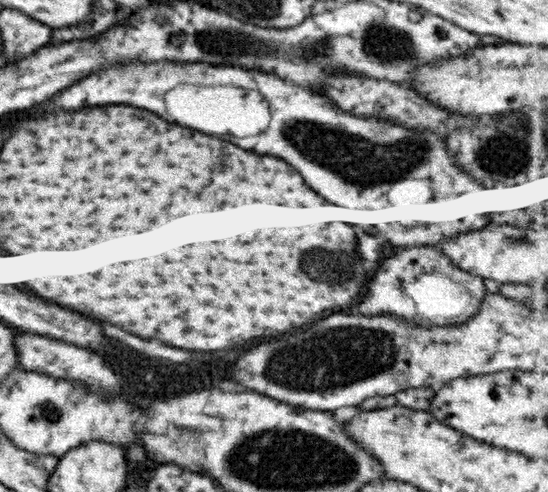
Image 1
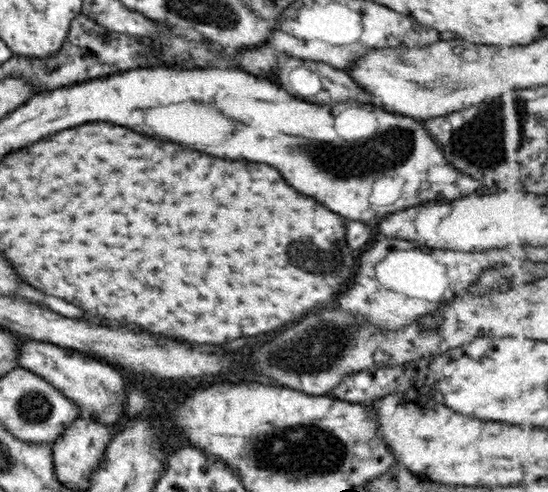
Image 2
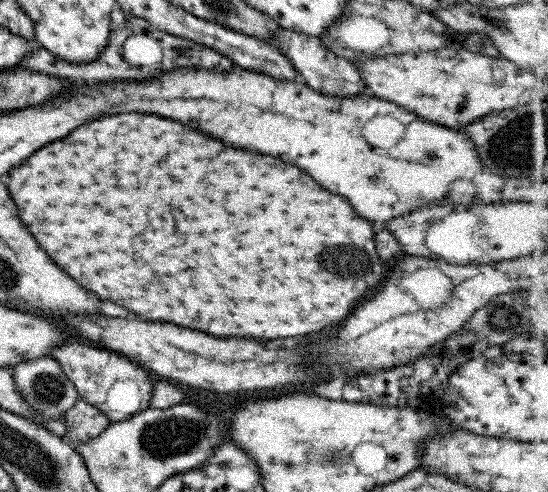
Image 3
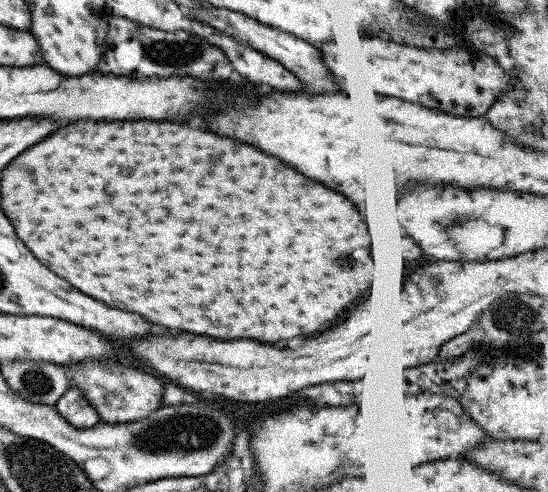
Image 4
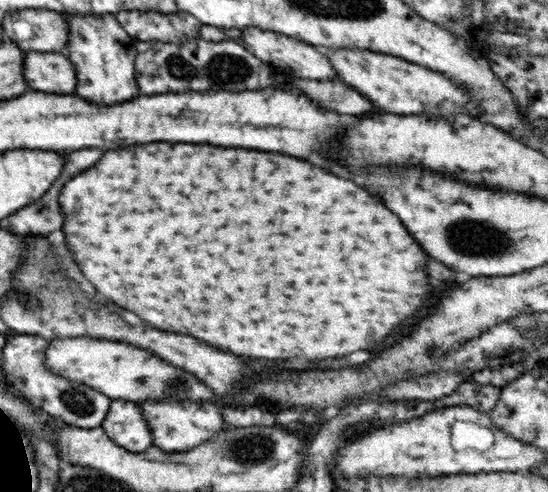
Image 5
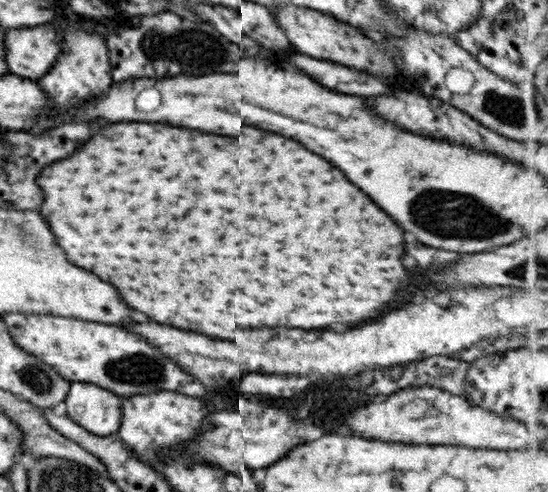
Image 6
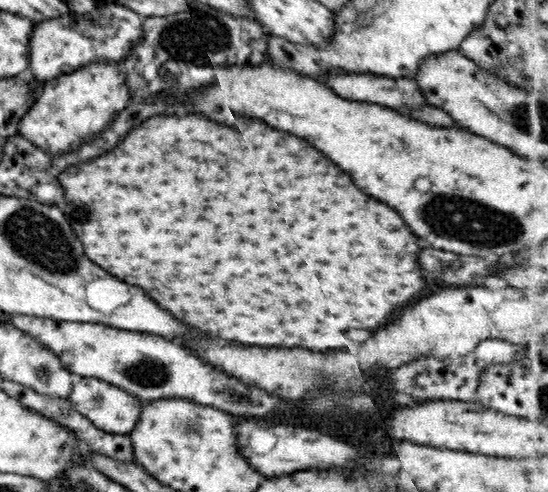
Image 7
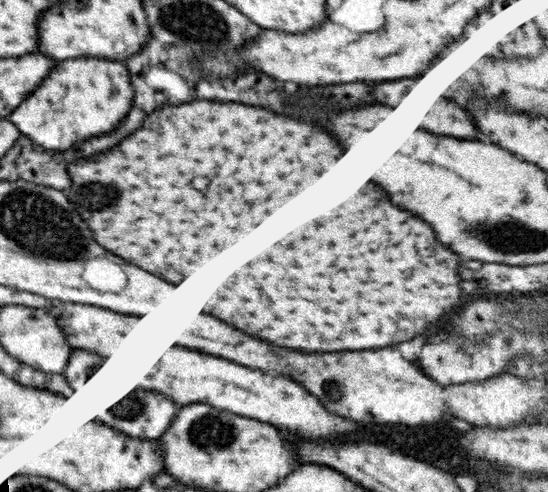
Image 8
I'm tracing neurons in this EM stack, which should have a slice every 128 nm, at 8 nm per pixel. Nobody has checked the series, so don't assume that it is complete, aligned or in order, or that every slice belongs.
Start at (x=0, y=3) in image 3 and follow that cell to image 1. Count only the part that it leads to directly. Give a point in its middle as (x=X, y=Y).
(x=21, y=36)

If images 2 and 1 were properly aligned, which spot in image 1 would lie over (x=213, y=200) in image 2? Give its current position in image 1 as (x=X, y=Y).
(x=235, y=185)

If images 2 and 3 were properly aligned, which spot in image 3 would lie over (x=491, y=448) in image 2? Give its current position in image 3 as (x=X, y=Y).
(x=500, y=464)

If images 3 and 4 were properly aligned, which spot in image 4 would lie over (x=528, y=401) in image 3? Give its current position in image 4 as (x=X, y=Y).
(x=537, y=399)

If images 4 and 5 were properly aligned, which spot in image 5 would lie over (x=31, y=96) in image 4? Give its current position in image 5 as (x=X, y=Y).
(x=66, y=121)

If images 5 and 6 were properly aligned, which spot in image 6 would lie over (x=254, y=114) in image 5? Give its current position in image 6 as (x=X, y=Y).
(x=223, y=99)

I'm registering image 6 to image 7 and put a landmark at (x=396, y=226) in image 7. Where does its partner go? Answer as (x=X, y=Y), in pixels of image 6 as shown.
(x=392, y=223)

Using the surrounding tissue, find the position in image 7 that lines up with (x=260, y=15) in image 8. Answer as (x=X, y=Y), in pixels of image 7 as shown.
(x=254, y=14)

